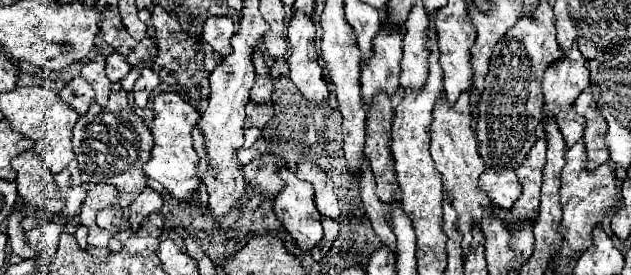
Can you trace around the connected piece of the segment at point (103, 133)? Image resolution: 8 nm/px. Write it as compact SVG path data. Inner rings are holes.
M124 90L110 94L106 106L92 104L90 114L78 118L76 126L96 126L96 128L74 128L72 144L76 160L80 162L80 174L84 182L92 184L114 184L120 192L120 204L130 206L136 196L146 188L144 164L150 160L150 150L154 138L150 128L140 120L140 116L130 108ZM120 136L120 138L118 138Z

